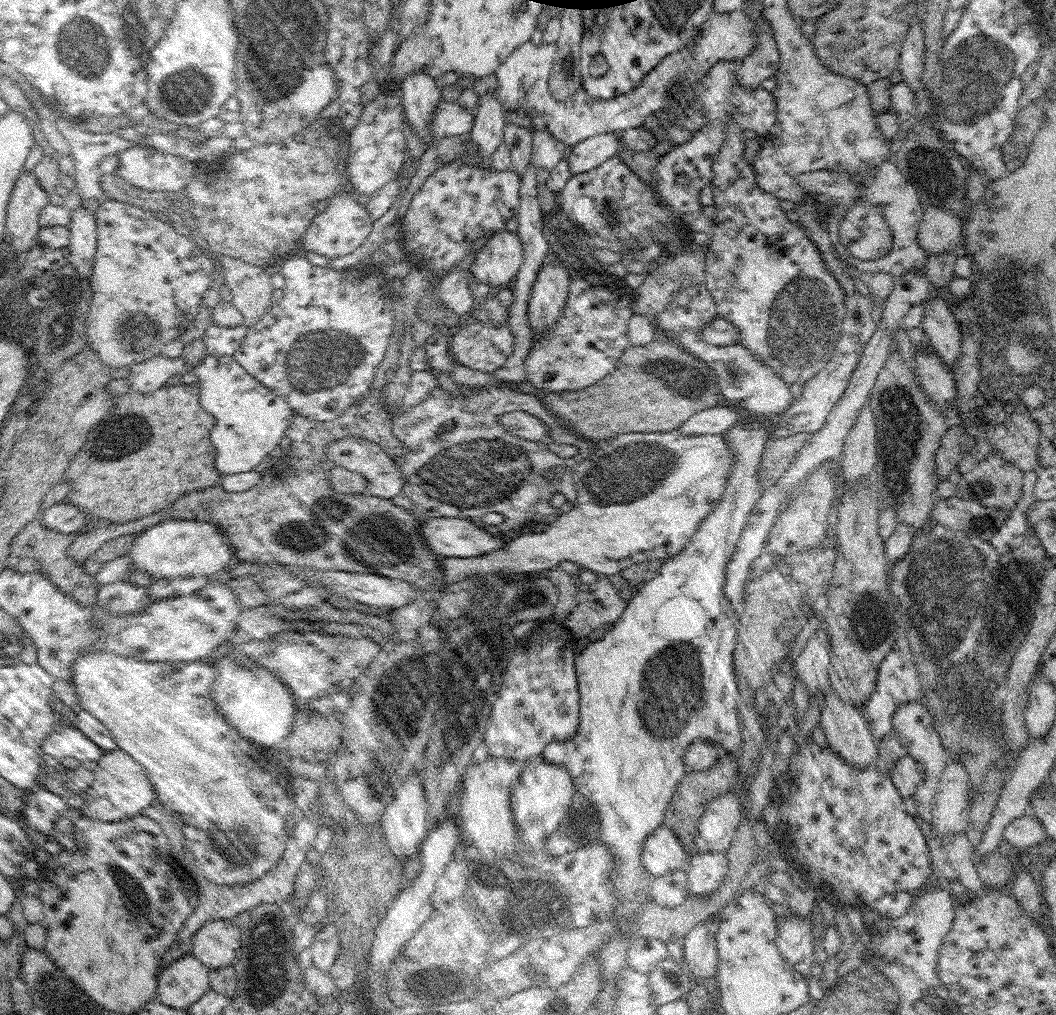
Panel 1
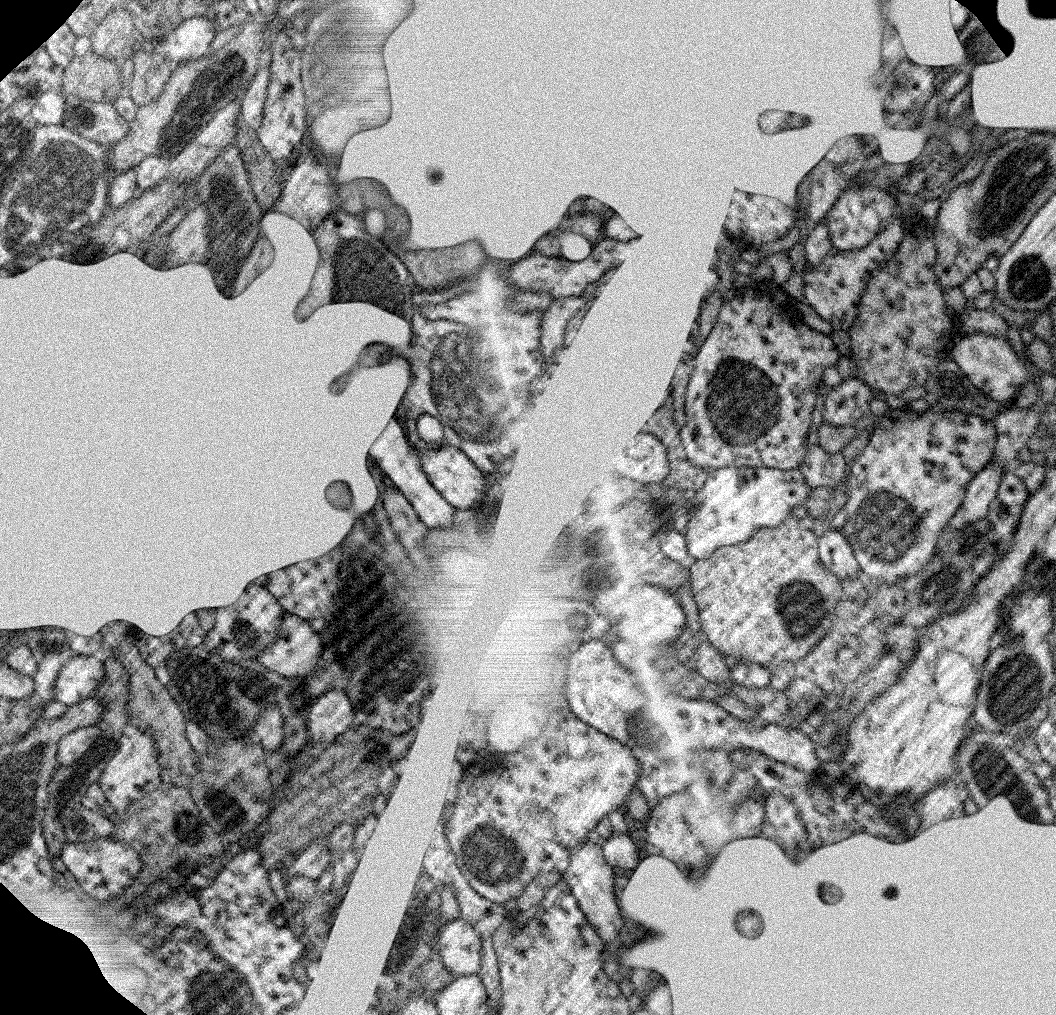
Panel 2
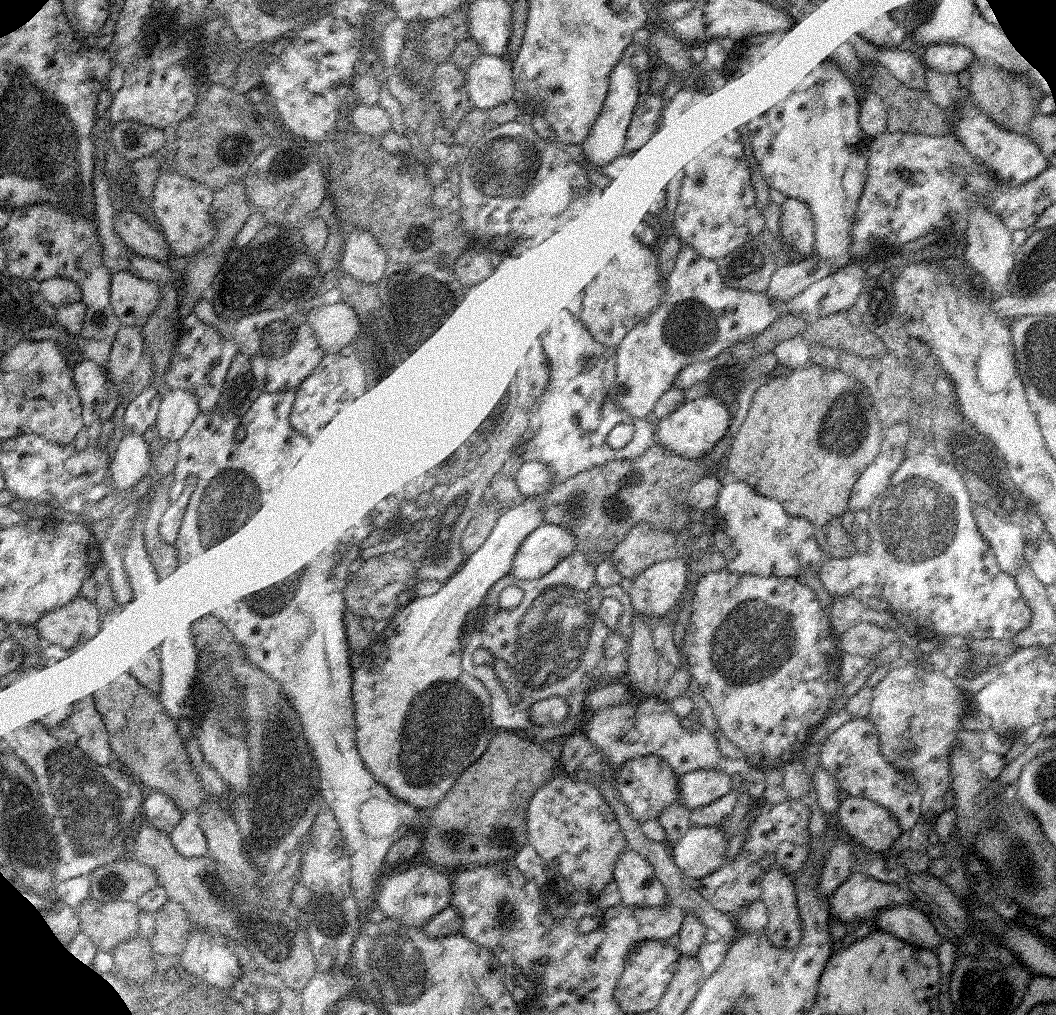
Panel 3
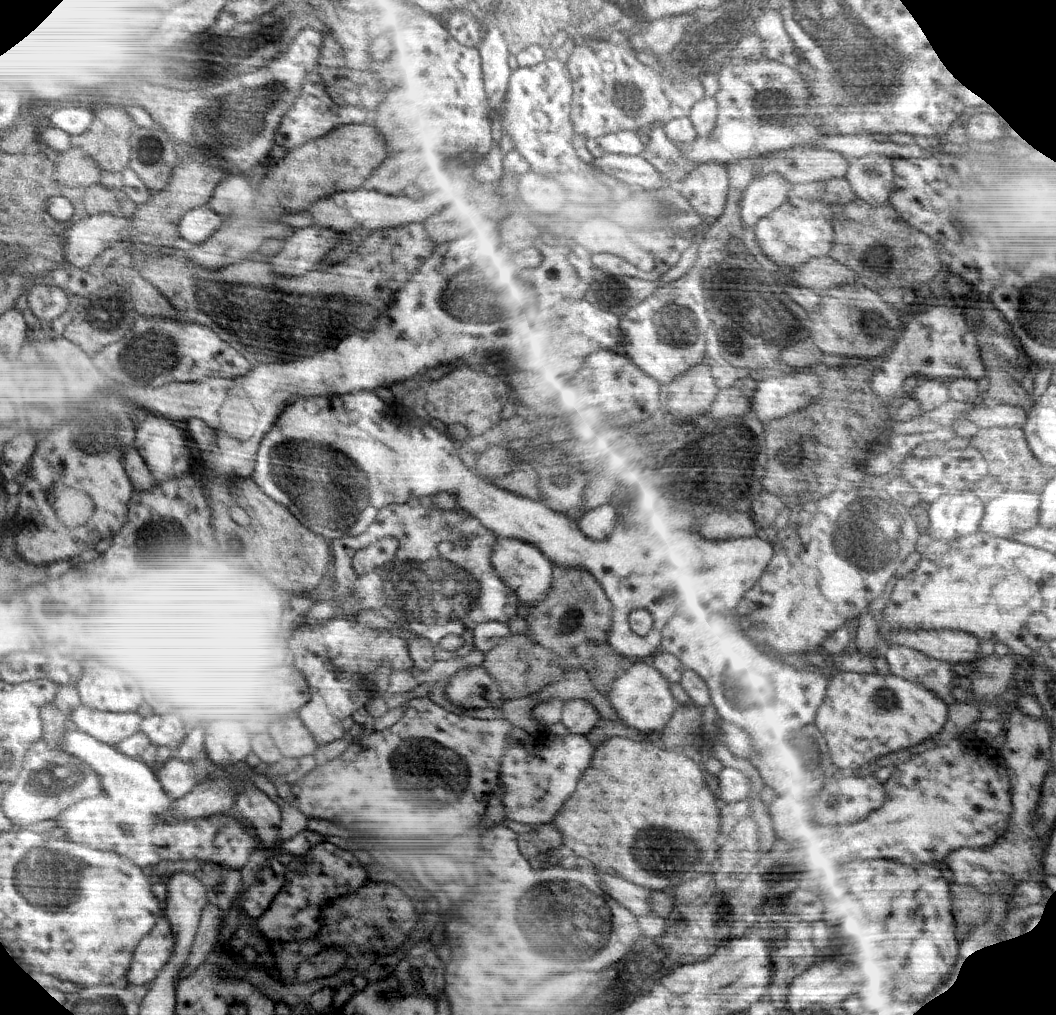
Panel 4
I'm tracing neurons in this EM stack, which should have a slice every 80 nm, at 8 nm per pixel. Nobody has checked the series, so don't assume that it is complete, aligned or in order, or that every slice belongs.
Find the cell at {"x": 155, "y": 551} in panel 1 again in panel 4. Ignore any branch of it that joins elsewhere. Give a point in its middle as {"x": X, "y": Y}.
{"x": 641, "y": 694}

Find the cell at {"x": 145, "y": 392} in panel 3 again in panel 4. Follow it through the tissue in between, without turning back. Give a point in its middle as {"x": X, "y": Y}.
{"x": 536, "y": 112}

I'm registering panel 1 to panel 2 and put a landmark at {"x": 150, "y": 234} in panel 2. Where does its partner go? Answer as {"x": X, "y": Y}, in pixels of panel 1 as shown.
{"x": 843, "y": 561}

